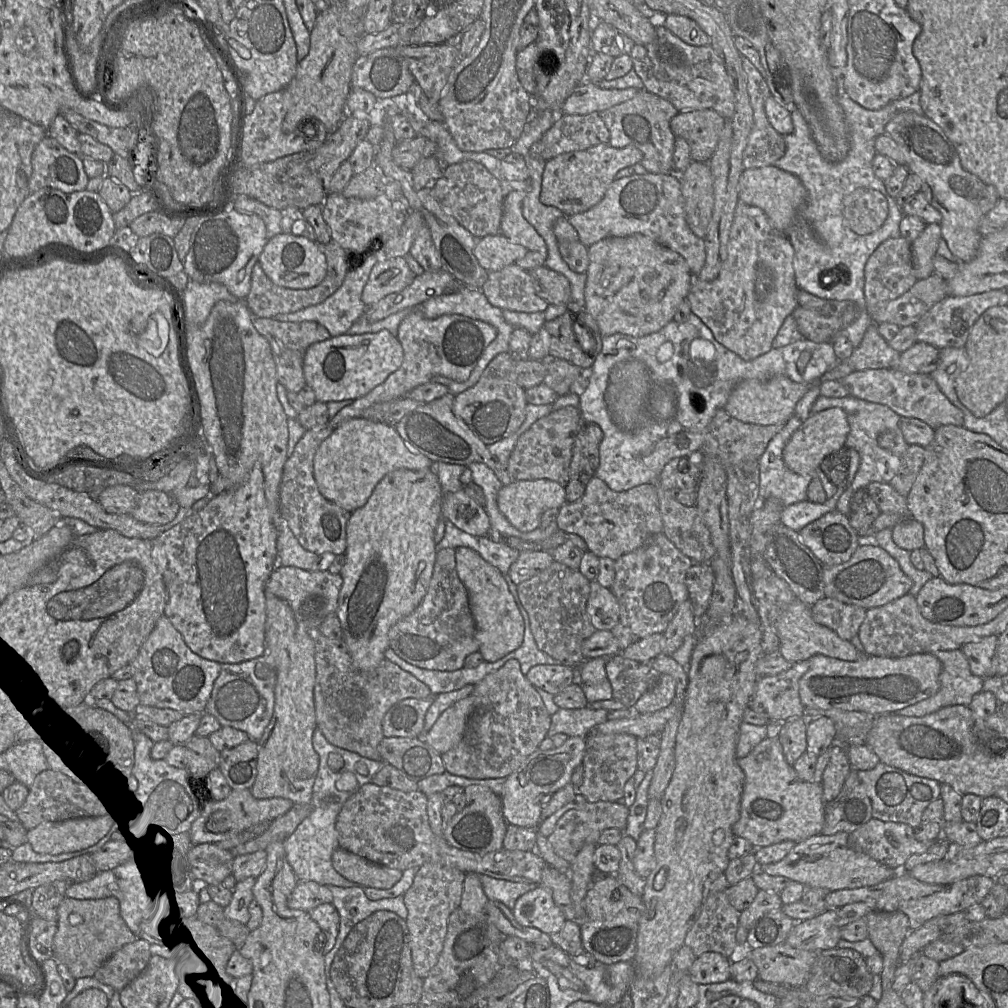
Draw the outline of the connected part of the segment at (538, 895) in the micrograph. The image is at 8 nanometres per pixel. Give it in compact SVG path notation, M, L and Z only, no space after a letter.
M541 885L520 896L512 912L519 924L548 935L559 932L566 920L554 903L551 892Z

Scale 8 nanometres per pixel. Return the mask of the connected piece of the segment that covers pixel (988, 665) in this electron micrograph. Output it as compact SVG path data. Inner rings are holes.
M991 635L981 640L965 644L961 650L965 654L972 674L982 678L994 675L994 657L998 636Z

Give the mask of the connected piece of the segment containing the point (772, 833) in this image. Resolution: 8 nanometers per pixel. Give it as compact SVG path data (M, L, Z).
M772 732L745 757L738 759L745 773L740 804L740 818L733 825L733 833L747 839L754 849L784 840L802 842L821 834L825 818L822 782L804 781L790 765L783 753L777 732Z

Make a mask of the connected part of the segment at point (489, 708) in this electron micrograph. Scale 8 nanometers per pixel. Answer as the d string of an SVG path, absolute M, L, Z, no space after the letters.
M510 659L500 669L486 675L474 685L471 695L476 698L476 709L460 742L441 754L445 769L471 779L508 777L547 737L552 715L536 687L521 672L517 659Z

